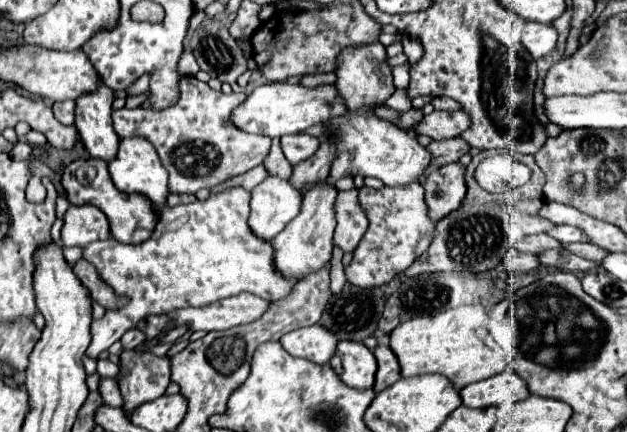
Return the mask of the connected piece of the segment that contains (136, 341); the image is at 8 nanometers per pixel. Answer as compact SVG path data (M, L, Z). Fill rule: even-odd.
M133 327L123 335L120 341L125 350L135 349L146 341L146 336L137 327Z

